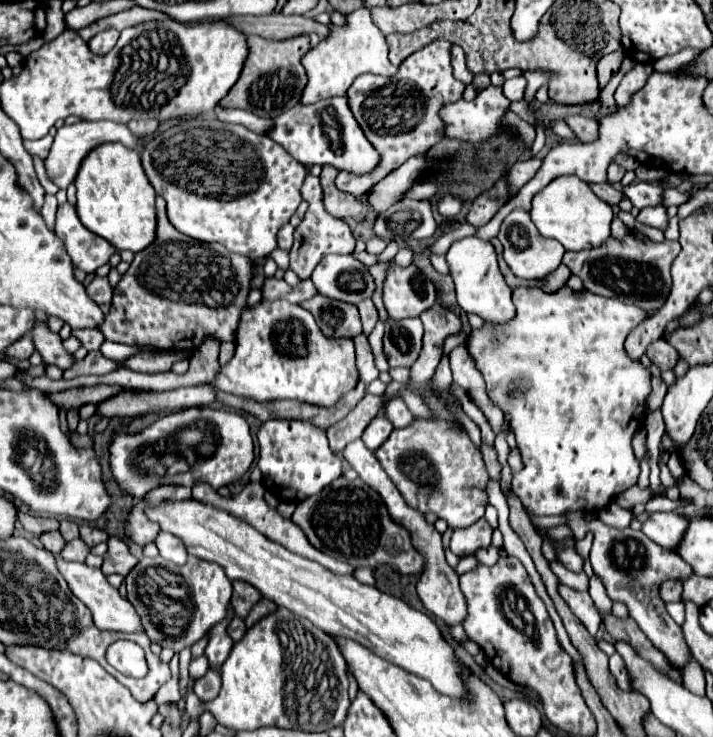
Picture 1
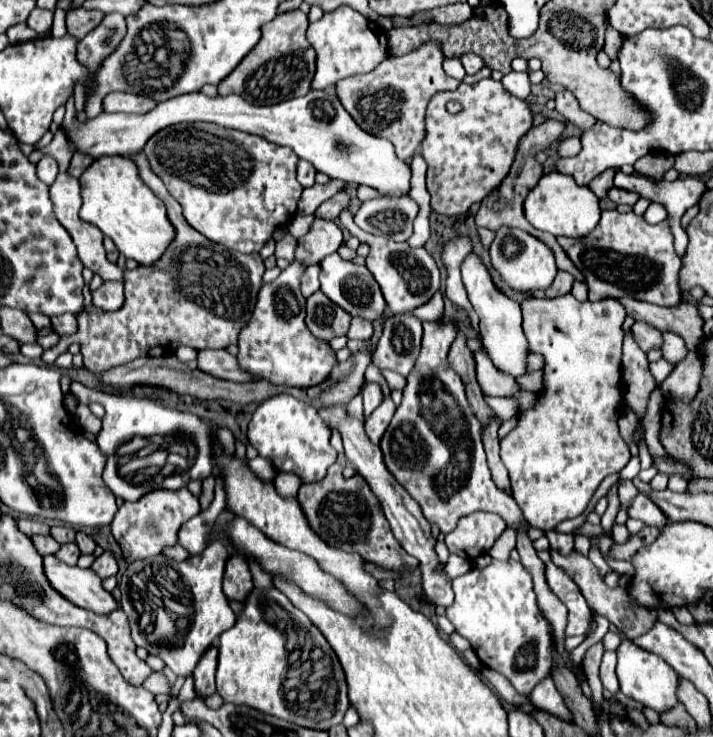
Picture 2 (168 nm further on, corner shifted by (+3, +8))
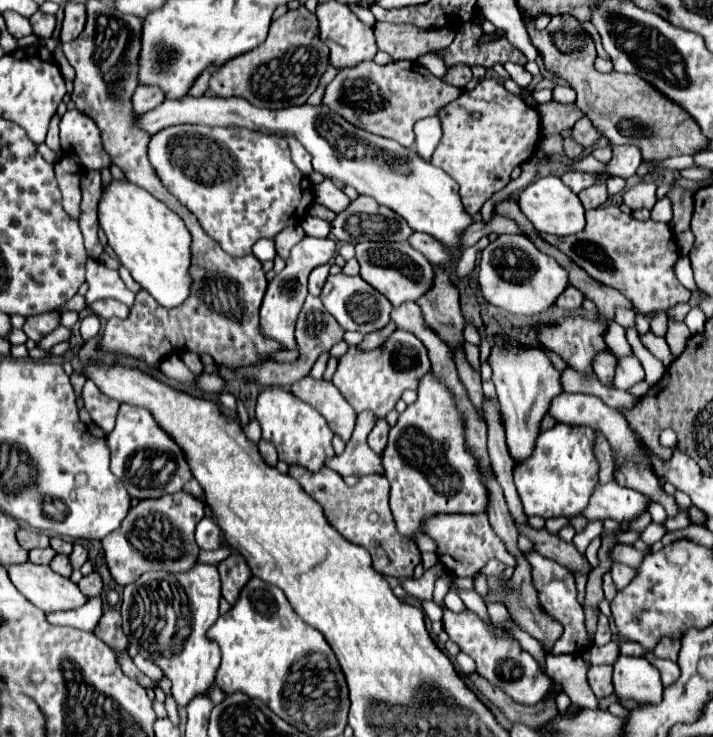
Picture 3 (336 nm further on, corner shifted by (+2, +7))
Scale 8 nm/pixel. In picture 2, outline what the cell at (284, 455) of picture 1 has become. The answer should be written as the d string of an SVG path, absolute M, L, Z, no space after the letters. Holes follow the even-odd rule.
M287 394L273 396L271 400L259 404L247 430L249 444L257 448L259 456L269 458L279 472L293 472L303 484L323 480L327 468L335 464L337 452L329 444L329 436L331 432L327 424L323 424L319 412L311 408L311 404L303 404Z

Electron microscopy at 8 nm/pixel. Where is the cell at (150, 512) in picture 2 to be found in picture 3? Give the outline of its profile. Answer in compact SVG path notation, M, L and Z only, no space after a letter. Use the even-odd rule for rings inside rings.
M186 491L144 499L132 507L120 529L102 539L104 559L112 579L124 587L146 571L166 569L168 573L184 573L196 565L200 547L194 541L194 529L204 517L204 503Z

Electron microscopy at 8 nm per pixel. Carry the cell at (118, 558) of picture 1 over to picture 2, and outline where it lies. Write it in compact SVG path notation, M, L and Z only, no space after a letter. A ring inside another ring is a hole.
M105 550L95 562L93 562L93 566L91 566L101 578L107 578L107 576L115 576L117 574L117 558L115 558L115 554L111 552L111 550Z

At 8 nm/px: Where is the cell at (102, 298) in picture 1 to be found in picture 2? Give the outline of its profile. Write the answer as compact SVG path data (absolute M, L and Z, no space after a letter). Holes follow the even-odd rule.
M103 282L93 290L93 306L101 310L117 310L123 304L123 284Z

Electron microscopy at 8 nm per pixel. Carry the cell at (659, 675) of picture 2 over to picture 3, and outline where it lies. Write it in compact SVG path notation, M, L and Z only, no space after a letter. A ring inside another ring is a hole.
M620 655L614 663L612 673L614 691L622 699L632 699L636 703L660 703L662 701L662 681L658 669L642 657Z

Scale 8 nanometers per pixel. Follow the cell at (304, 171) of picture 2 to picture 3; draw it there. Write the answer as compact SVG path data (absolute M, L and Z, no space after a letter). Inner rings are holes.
M286 137L286 141L288 141L288 145L290 145L294 165L308 177L308 173L312 171L312 163L310 163L312 157L310 157L310 153L296 141L296 137Z

